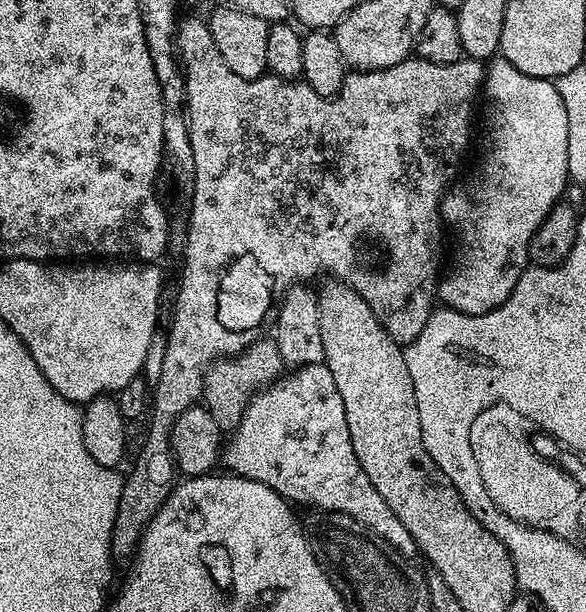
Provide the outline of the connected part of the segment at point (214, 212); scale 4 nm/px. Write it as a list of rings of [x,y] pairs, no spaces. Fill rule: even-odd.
[[[185,17],[178,23],[178,30],[175,36],[175,49],[178,53],[178,59],[182,63],[182,72],[184,78],[184,92],[186,94],[186,118],[188,126],[189,144],[193,150],[193,168],[195,169],[194,186],[189,190],[191,195],[191,219],[187,222],[187,247],[183,250],[183,275],[179,278],[179,295],[175,298],[175,315],[171,318],[171,328],[167,333],[167,347],[165,356],[161,363],[160,379],[150,391],[149,402],[153,409],[150,411],[151,427],[147,430],[147,435],[143,438],[143,447],[139,450],[139,455],[135,458],[135,467],[131,470],[131,475],[126,475],[121,492],[121,504],[117,508],[117,520],[113,524],[111,533],[111,557],[130,559],[134,555],[138,545],[139,537],[143,535],[143,529],[153,520],[153,516],[165,504],[165,500],[171,495],[173,487],[177,482],[177,467],[175,465],[175,453],[171,450],[171,429],[181,412],[185,412],[190,406],[196,405],[200,401],[203,392],[203,375],[208,366],[216,360],[230,358],[240,354],[242,350],[247,349],[252,342],[256,341],[257,334],[253,331],[268,318],[276,309],[277,296],[282,296],[289,287],[296,284],[307,284],[318,274],[327,273],[332,279],[344,282],[346,286],[352,286],[373,308],[373,316],[393,336],[393,340],[400,344],[406,344],[421,334],[421,328],[429,320],[433,307],[437,302],[437,287],[441,277],[439,270],[439,257],[443,254],[443,230],[445,234],[445,223],[441,217],[441,203],[444,194],[449,187],[456,181],[455,173],[459,170],[459,165],[463,162],[463,157],[467,154],[467,145],[471,142],[471,101],[480,97],[483,89],[483,80],[485,77],[485,66],[482,61],[468,58],[466,56],[453,64],[433,64],[427,58],[412,56],[406,58],[403,62],[393,64],[389,68],[380,70],[355,70],[348,73],[343,79],[341,88],[338,92],[326,98],[313,90],[313,88],[302,80],[288,80],[285,78],[276,78],[274,74],[268,72],[261,78],[246,78],[237,76],[221,60],[221,52],[217,52],[217,44],[213,44],[211,27],[206,21],[199,18]],[[256,254],[263,257],[263,274],[255,270]],[[229,260],[235,260],[237,266],[237,280],[233,280],[233,304],[227,302],[229,312],[221,314],[231,314],[231,320],[225,320],[225,326],[221,326],[215,318],[215,310],[219,310],[221,302],[221,292],[227,288],[223,286],[217,290],[217,280],[223,279],[225,271],[229,269]]]

